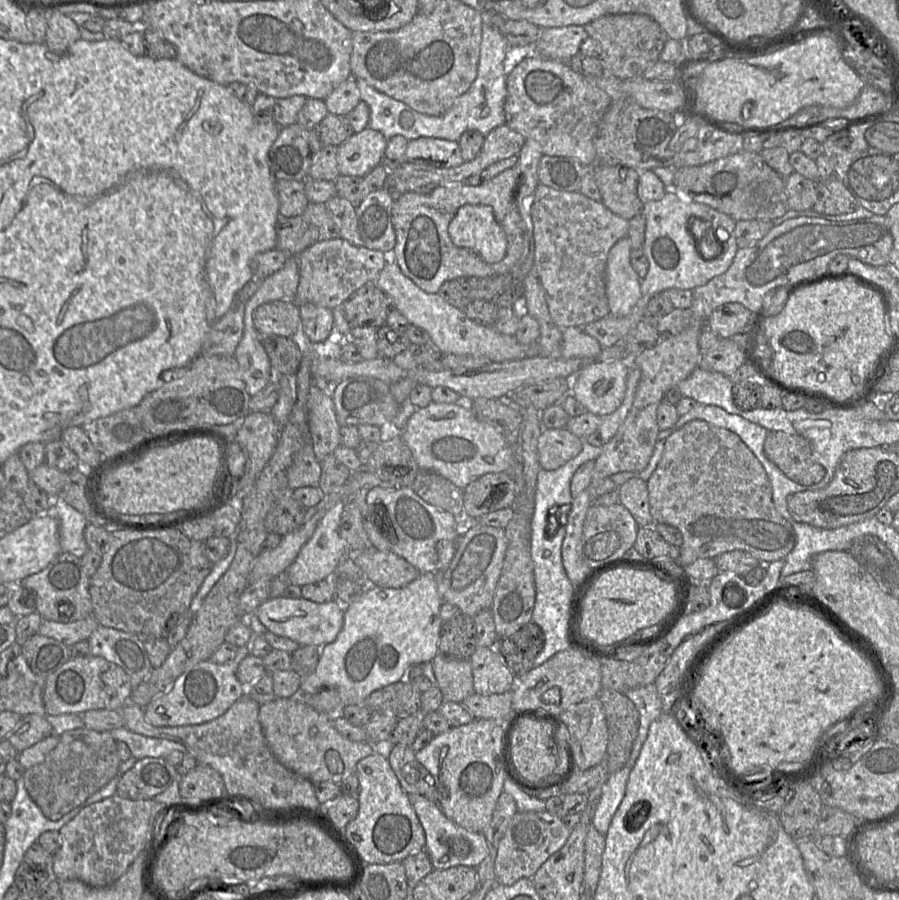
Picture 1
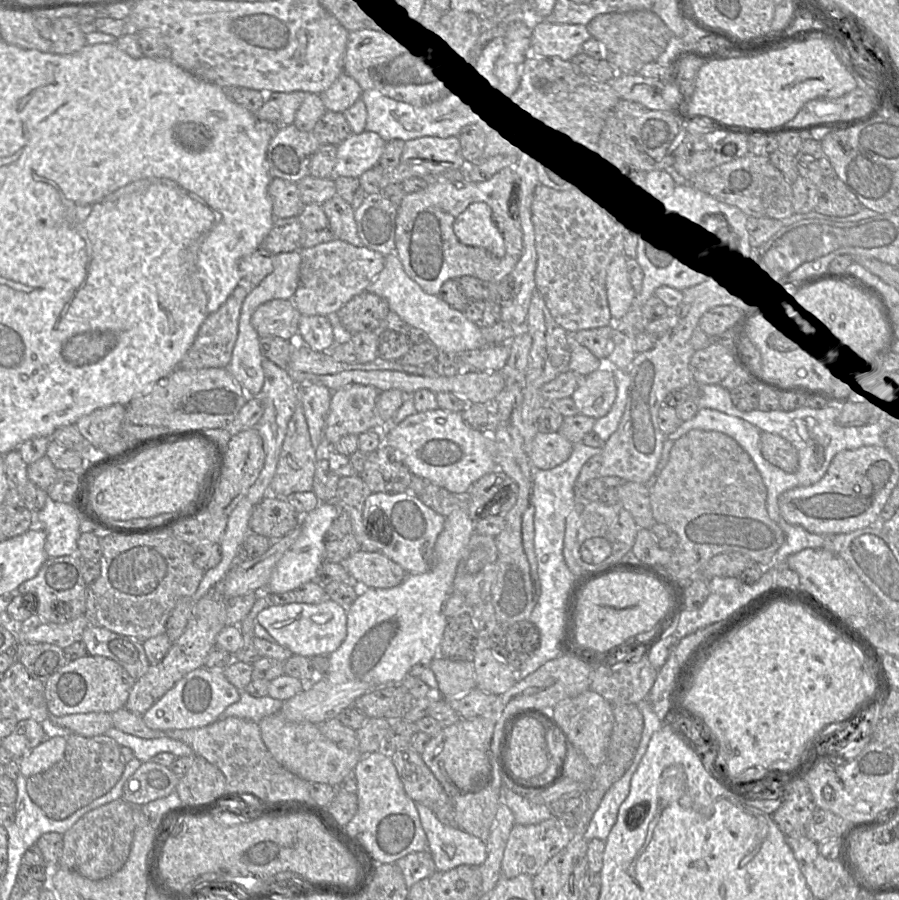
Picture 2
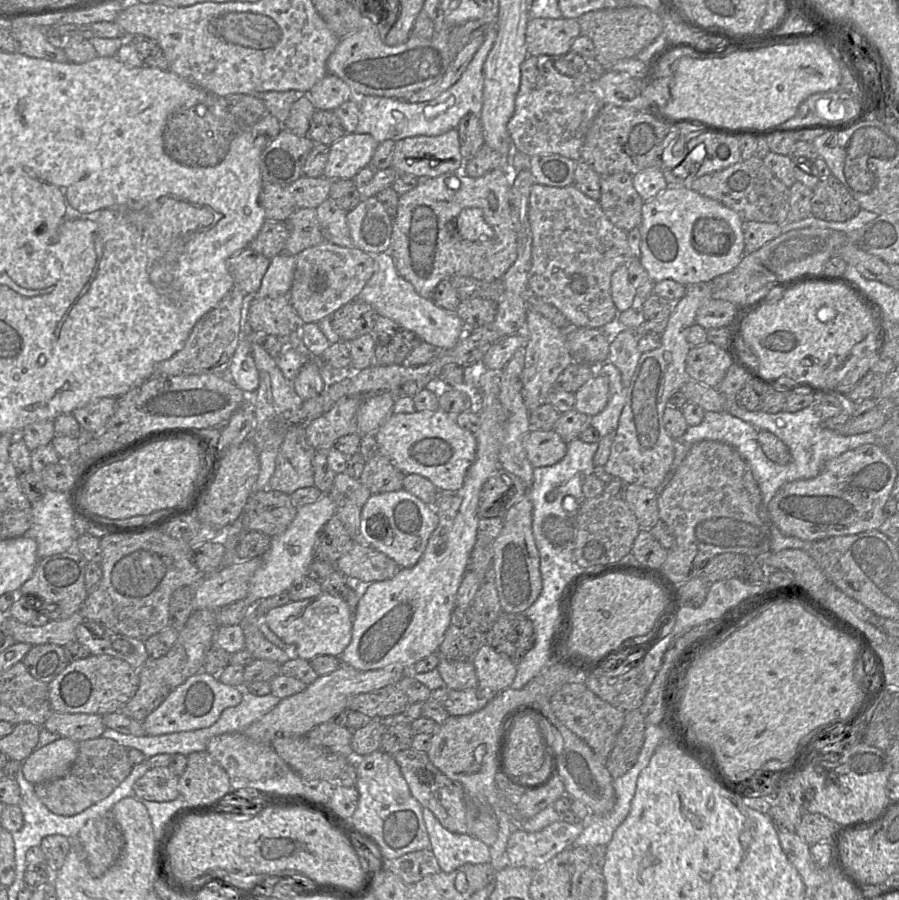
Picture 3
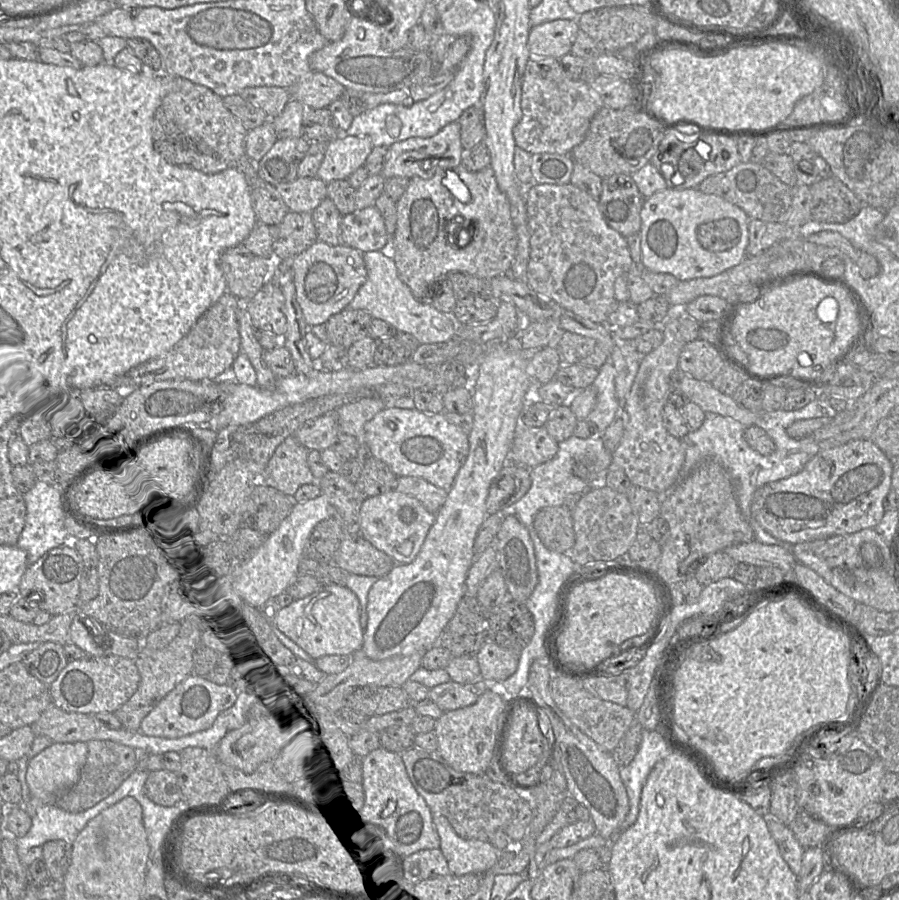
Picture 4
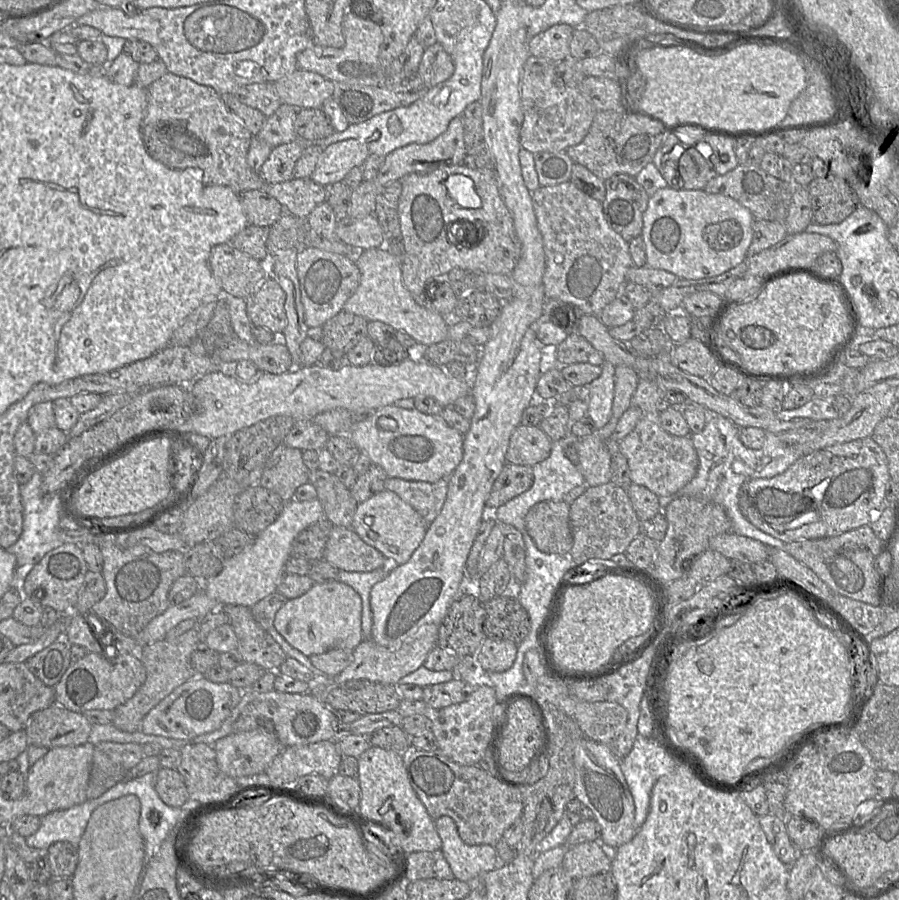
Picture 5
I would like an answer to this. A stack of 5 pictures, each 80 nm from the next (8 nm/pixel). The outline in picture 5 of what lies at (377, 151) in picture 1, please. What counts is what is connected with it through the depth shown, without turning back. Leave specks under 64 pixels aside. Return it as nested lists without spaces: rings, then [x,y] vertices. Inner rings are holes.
[[[356,139],[333,143],[323,148],[310,178],[324,187],[343,181],[354,167],[362,167],[369,154],[367,146]]]

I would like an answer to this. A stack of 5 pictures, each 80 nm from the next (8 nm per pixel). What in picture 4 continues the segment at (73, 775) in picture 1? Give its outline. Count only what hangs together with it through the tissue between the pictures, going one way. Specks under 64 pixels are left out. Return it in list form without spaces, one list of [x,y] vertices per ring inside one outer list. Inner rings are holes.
[[[90,740],[87,742],[87,759],[77,782],[63,791],[55,805],[69,813],[83,812],[111,795],[135,770],[138,761],[133,748],[109,741]]]

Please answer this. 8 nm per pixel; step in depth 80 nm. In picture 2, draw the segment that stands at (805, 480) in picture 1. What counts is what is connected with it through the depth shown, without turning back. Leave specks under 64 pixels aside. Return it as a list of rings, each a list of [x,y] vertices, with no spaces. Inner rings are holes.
[[[762,431],[761,451],[765,459],[773,465],[794,473],[798,469],[799,455],[797,449],[784,437]]]

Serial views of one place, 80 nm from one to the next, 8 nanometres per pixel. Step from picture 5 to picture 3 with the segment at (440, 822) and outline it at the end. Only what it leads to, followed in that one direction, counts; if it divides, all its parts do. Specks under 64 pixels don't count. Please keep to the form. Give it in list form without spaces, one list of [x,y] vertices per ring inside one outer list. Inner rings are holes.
[[[427,808],[422,811],[423,820],[441,871],[452,872],[464,864],[489,863],[490,847],[468,834],[450,832],[442,826]]]

